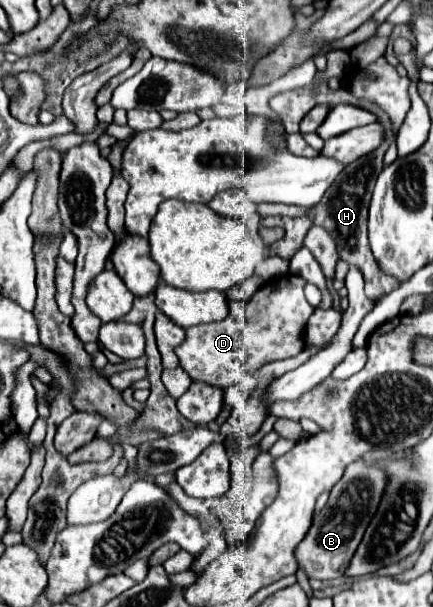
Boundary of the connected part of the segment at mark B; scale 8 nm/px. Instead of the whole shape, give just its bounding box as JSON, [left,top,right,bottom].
[295,461,385,579]

